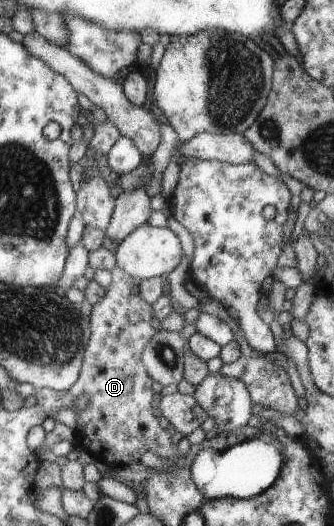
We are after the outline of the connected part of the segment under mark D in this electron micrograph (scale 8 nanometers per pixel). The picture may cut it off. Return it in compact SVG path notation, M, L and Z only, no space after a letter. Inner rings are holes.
M125 274L125 277L118 279L118 281L113 281L109 288L106 290L105 297L103 297L102 301L99 301L96 305L93 305L93 311L91 311L90 317L92 318L92 337L89 337L89 345L85 349L84 360L83 360L83 368L81 369L80 378L72 386L72 388L67 389L66 391L54 392L51 389L43 388L36 389L35 391L35 399L37 400L36 407L43 409L45 413L49 413L49 417L54 417L56 421L56 416L61 409L65 409L65 407L69 407L75 412L77 416L77 428L74 430L74 435L76 437L77 442L80 444L80 448L82 450L87 451L95 461L99 461L107 465L108 467L131 467L131 463L137 463L139 459L141 459L141 455L145 453L145 451L152 451L161 459L165 459L165 461L173 461L176 462L181 459L179 456L178 449L175 449L175 444L171 443L171 435L161 427L161 423L155 419L155 411L153 411L153 391L151 391L151 385L153 385L153 381L151 381L152 377L148 373L147 367L144 365L143 354L144 350L147 348L149 341L152 341L153 335L160 331L160 321L155 319L153 315L153 307L151 304L146 303L145 300L141 297L141 289L139 289L139 284L141 280L133 279L133 277ZM79 395L85 395L87 397L87 401L89 401L89 407L85 409L85 411L79 411L77 407L75 407L75 401L79 399Z

